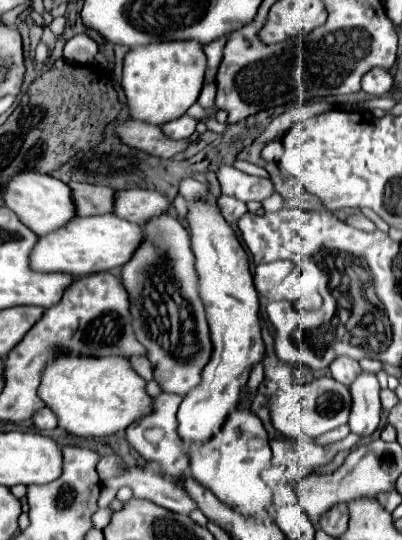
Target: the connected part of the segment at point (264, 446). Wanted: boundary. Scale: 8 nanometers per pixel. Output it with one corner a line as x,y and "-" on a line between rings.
250,406
234,408
232,416
224,422
224,428
220,428
220,434
212,436
212,440
204,444
190,444
188,452
192,478
208,488
222,504
254,520
272,520
272,490
260,476
260,472
270,464
270,440
260,418
250,410

